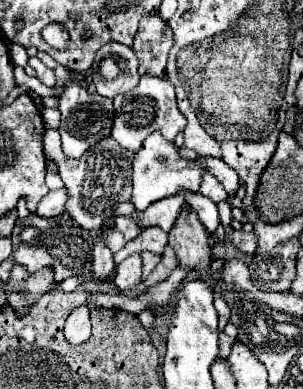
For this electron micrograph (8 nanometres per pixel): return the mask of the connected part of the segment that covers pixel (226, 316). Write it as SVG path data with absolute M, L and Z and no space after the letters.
M220 297L214 299L214 306L218 313L218 330L223 332L226 324L230 321L230 308Z

